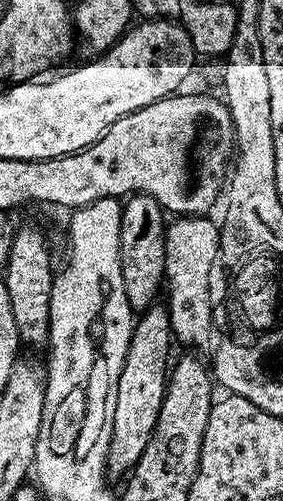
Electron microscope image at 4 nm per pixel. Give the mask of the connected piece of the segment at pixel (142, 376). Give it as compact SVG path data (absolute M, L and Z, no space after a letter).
M153 305L134 319L129 348L125 352L125 364L117 380L117 404L113 408L111 433L105 443L105 470L110 477L112 474L113 477L122 479L130 475L137 460L141 460L141 452L145 452L145 444L149 444L149 436L153 436L153 428L157 428L157 416L161 416L161 400L165 400L167 391L169 363L173 358L171 342L173 343L171 317L167 315L166 305Z

